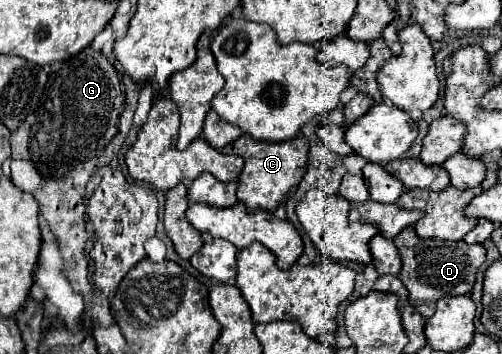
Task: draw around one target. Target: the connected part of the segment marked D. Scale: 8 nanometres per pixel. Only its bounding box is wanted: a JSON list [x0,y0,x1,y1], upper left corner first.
[373,226,485,318]

